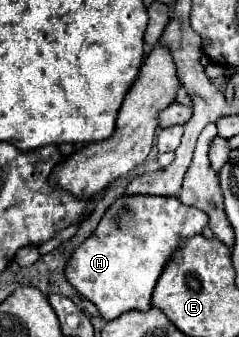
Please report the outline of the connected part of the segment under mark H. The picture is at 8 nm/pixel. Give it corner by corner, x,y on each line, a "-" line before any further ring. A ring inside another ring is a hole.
122,195
104,213
96,231
72,253
66,277
108,321
126,311
148,311
154,285
174,251
184,239
200,235
206,225
208,215
204,211
186,207
176,197

